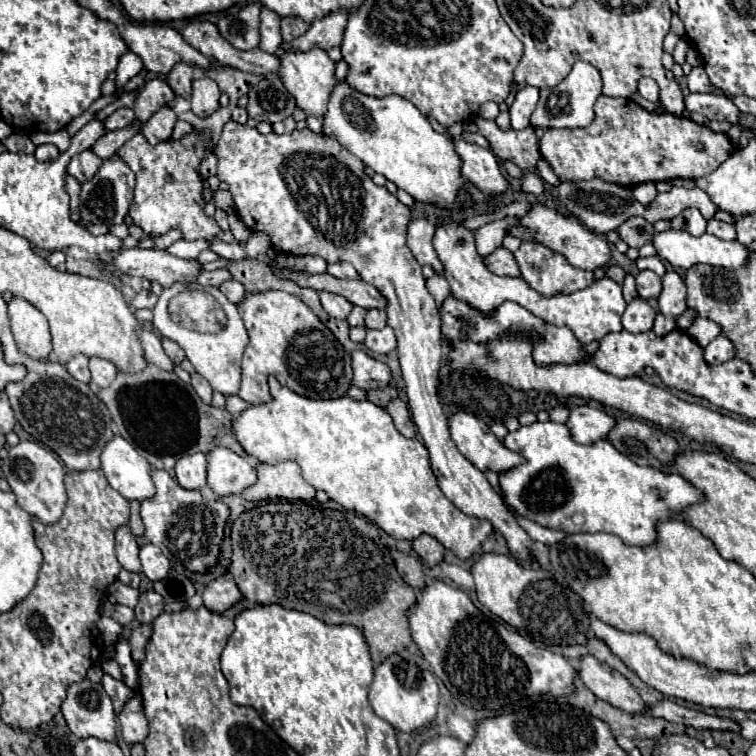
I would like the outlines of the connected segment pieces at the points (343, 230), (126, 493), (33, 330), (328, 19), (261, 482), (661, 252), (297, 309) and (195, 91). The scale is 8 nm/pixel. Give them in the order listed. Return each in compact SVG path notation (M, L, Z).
M230 121L224 125L214 153L218 157L218 179L228 183L240 219L250 231L266 233L274 251L292 255L310 253L322 257L326 263L348 261L366 283L378 287L390 299L390 307L386 307L388 325L398 339L396 351L408 387L408 405L430 453L432 471L438 477L442 493L468 515L488 519L506 537L512 555L528 561L532 557L532 539L516 523L484 473L458 451L450 437L448 419L436 391L442 323L438 307L422 281L420 265L406 245L410 209L390 195L386 187L374 185L364 173L362 161L324 133L302 129L288 135L262 135L248 125Z
M122 437L106 443L102 455L102 471L108 483L128 501L152 499L156 489L150 479L150 463Z
M18 297L8 303L8 315L18 349L32 359L46 361L52 351L52 337L46 317L34 305Z
M340 9L336 13L326 15L320 21L314 21L302 37L292 39L290 43L284 41L280 47L282 49L294 49L294 51L308 51L314 47L328 51L332 47L340 47L346 21L348 21L348 11Z
M282 461L276 465L260 463L256 467L258 481L242 495L248 501L260 499L314 499L314 487L304 481L300 465L294 461Z
M664 231L664 233L656 233L654 235L654 247L658 251L658 257L672 263L674 267L682 267L682 269L690 269L696 263L706 263L712 267L724 267L724 269L740 269L748 263L750 257L750 249L746 245L742 245L740 241L722 241L714 235L704 233L702 237L692 237L686 231Z
M284 291L248 293L238 311L250 337L242 359L242 385L238 393L246 403L260 405L272 401L268 375L274 375L280 385L308 399L338 399L346 395L352 385L352 359L304 301Z
M200 77L194 81L190 103L192 103L192 111L198 117L212 115L220 107L218 99L220 99L220 89L210 77Z

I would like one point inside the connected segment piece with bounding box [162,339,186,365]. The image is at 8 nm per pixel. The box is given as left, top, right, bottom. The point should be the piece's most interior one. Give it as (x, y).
(175, 352)

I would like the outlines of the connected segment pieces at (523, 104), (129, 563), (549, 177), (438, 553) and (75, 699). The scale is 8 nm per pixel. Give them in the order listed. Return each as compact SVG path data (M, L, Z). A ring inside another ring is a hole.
M524 87L516 93L514 103L510 105L510 121L512 129L526 129L530 125L530 115L538 103L538 89Z
M128 525L116 531L116 557L126 571L132 571L132 573L142 571L142 565L138 559L138 543Z
M544 159L539 160L536 169L539 173L539 176L548 184L554 186L558 185L558 183L560 182L558 177L556 177L556 175L550 168L549 164Z
M420 535L418 539L412 541L412 549L420 555L420 559L424 563L428 563L430 567L442 563L442 557L444 557L444 547L430 535Z
M90 679L74 683L62 703L62 713L70 731L78 735L78 739L114 739L116 715L102 683L94 683Z

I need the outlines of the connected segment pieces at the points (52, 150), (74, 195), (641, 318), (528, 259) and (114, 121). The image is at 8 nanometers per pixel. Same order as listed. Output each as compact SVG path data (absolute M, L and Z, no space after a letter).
M40 145L40 147L36 147L34 157L38 161L56 161L58 159L58 149L54 145Z
M66 175L66 193L70 195L70 209L72 209L72 219L74 221L78 221L80 219L80 215L78 215L78 193L80 193L80 181L78 179L74 179L74 177L70 177L70 175Z
M636 297L622 315L622 325L630 333L646 333L652 329L652 323L656 319L656 311L640 297Z
M538 241L522 243L514 257L520 265L522 279L536 291L542 291L542 295L580 291L594 281L590 271L572 267L564 255L554 253Z
M122 107L122 109L116 109L110 117L106 117L106 129L108 131L114 131L114 129L126 129L130 127L132 123L136 123L136 115L134 115L134 109L128 109L128 107Z

